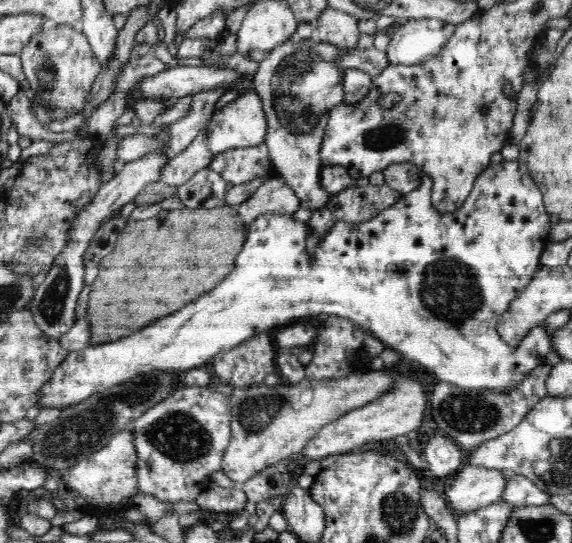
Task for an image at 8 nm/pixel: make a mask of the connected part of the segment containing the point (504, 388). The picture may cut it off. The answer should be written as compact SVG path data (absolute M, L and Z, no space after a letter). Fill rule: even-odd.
M497 158L493 163L489 164L477 176L472 192L466 197L461 208L453 212L443 213L436 209L431 200L433 180L424 174L420 180L420 188L403 195L399 198L399 202L395 202L387 210L379 212L373 220L359 222L359 224L347 224L342 220L337 220L333 224L333 228L319 240L319 244L314 249L309 249L306 246L306 240L310 237L310 228L306 222L295 221L293 215L287 216L286 214L263 214L263 216L259 216L247 228L246 241L236 258L233 270L211 292L203 294L203 296L197 296L192 303L180 308L171 316L164 316L154 320L153 324L147 324L141 329L135 330L135 333L132 335L124 336L110 343L101 343L87 346L78 351L69 351L69 354L57 365L49 380L46 380L46 383L40 386L39 391L41 392L39 392L39 400L37 400L38 405L42 406L42 408L65 409L70 405L86 400L93 394L101 394L107 388L112 388L116 384L124 383L133 378L142 378L155 369L180 372L208 366L212 356L218 355L219 352L224 350L235 348L249 337L255 336L260 332L268 332L275 326L291 326L298 318L315 316L317 314L328 314L353 321L373 337L378 338L387 348L399 351L405 359L405 363L411 366L419 365L425 371L433 372L433 376L436 376L437 381L454 384L465 391L489 391L497 394L508 394L514 390L515 386L521 384L521 380L531 370L545 364L546 356L550 349L550 339L543 326L530 328L522 338L522 341L515 347L515 345L505 343L501 338L497 330L497 324L503 318L503 314L509 310L509 304L531 282L533 275L540 268L540 259L548 243L547 233L554 219L545 210L542 193L535 185L526 164L518 160L507 162L507 160Z

